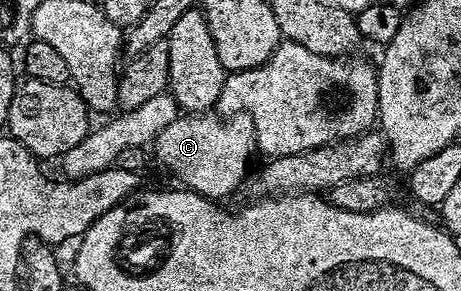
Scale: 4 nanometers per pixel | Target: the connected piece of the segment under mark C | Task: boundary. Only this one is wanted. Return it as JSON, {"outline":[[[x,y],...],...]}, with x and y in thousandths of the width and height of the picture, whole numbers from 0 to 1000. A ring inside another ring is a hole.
{"outline":[[[401,388],[362,443],[341,460],[336,509],[349,560],[369,574],[408,653],[445,680],[479,691],[486,670],[521,646],[542,598],[540,543],[557,519],[557,460],[549,405],[529,388],[505,388],[477,409],[471,388]]]}

